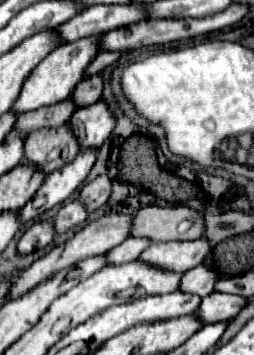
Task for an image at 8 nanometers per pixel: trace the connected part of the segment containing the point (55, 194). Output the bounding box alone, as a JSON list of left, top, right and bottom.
[20,150,96,222]

